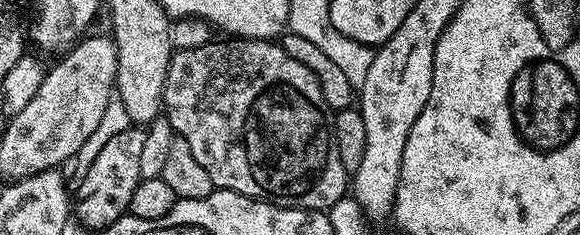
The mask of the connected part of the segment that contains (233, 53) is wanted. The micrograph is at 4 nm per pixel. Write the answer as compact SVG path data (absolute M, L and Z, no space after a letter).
M231 37L228 43L210 41L197 48L176 50L169 61L169 69L165 73L165 89L163 90L163 111L165 117L173 125L176 136L189 144L193 157L209 173L216 189L236 191L250 199L263 199L267 203L277 203L280 207L300 207L310 211L326 212L336 206L343 194L349 191L349 173L345 165L341 165L341 153L337 153L337 137L335 136L335 116L331 106L325 101L325 93L321 93L321 85L301 61L293 61L289 53L275 41L266 39L243 39Z

